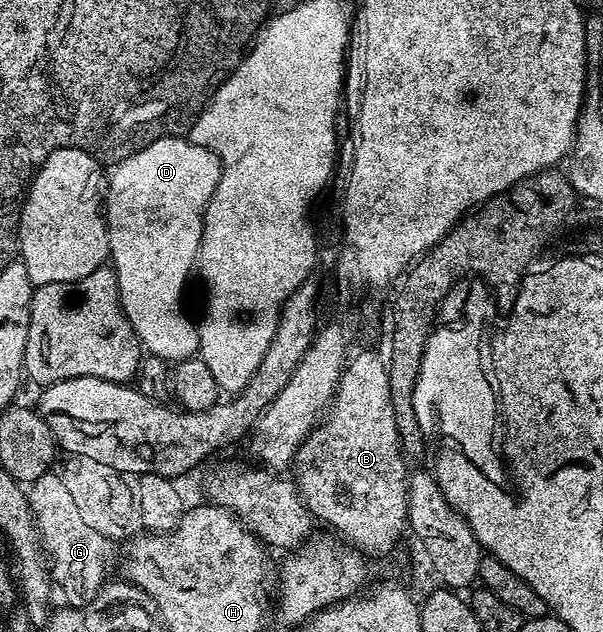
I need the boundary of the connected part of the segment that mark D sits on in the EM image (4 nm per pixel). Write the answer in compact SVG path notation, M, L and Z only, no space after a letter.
M159 136L136 154L113 165L111 172L114 173L108 176L104 215L110 239L109 263L118 276L122 311L149 355L167 362L189 360L198 352L198 324L190 321L182 309L182 291L186 288L190 271L195 271L198 262L206 205L222 177L220 158L210 148L196 146L188 138Z

